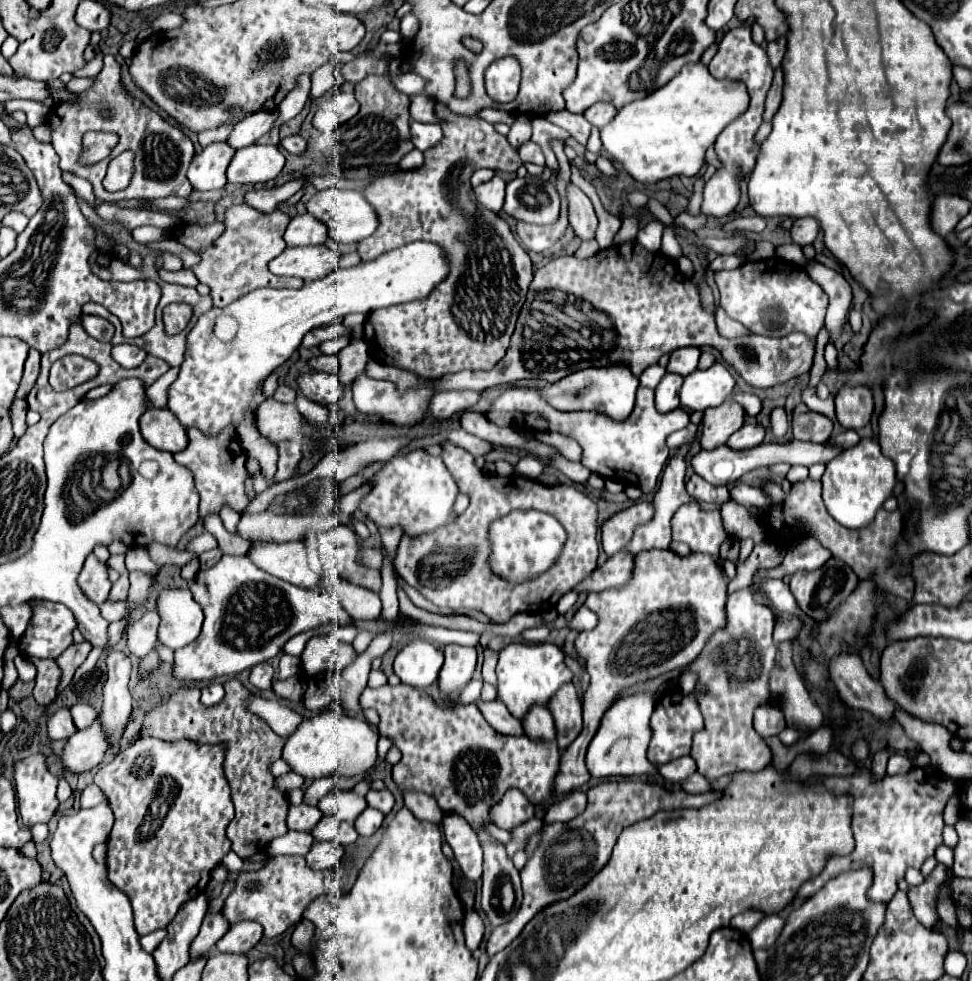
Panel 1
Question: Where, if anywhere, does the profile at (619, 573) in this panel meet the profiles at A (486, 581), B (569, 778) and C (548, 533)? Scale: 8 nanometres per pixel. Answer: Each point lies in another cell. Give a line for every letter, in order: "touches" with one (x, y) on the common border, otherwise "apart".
A: touches (585, 577)
B: touches (619, 585)
C: apart

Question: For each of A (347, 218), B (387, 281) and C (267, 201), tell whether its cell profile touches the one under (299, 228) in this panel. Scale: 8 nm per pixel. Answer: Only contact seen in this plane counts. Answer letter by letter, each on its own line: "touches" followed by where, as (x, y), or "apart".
A: touches (318, 220)
B: apart
C: apart

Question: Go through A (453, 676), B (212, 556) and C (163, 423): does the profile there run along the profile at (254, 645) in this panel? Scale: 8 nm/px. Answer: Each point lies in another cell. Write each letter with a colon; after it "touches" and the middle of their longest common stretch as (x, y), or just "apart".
A: apart
B: touches (213, 565)
C: apart

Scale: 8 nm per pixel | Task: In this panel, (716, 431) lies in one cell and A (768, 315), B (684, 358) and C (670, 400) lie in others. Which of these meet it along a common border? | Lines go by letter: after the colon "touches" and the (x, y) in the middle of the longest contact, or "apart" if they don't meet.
A: apart
B: apart
C: apart

